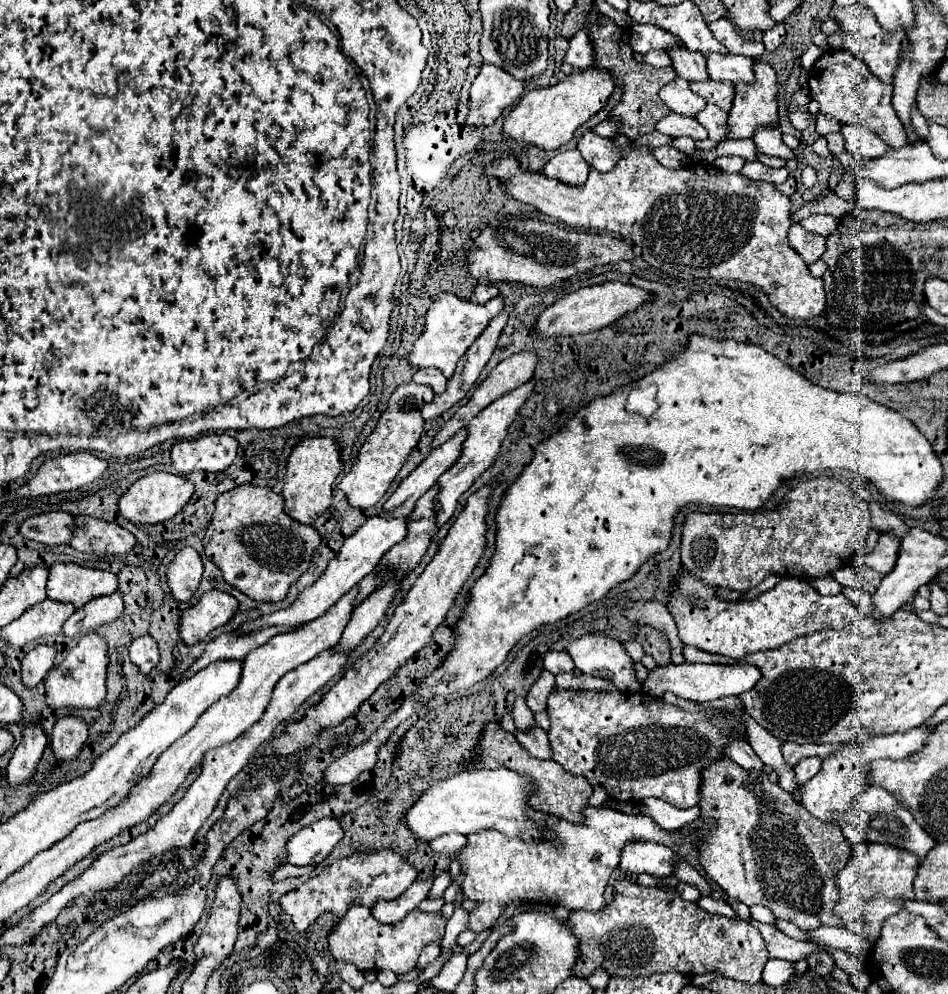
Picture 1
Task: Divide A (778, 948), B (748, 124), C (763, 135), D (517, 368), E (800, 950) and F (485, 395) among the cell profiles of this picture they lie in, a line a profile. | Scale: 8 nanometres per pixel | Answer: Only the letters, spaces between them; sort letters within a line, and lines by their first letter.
A E
B
C
D F

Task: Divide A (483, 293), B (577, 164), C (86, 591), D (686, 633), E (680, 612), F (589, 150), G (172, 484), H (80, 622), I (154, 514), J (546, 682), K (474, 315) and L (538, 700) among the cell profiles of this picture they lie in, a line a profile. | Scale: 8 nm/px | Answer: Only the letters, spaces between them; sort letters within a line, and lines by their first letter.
A
B
C
D E
F
G I
H
J L
K

